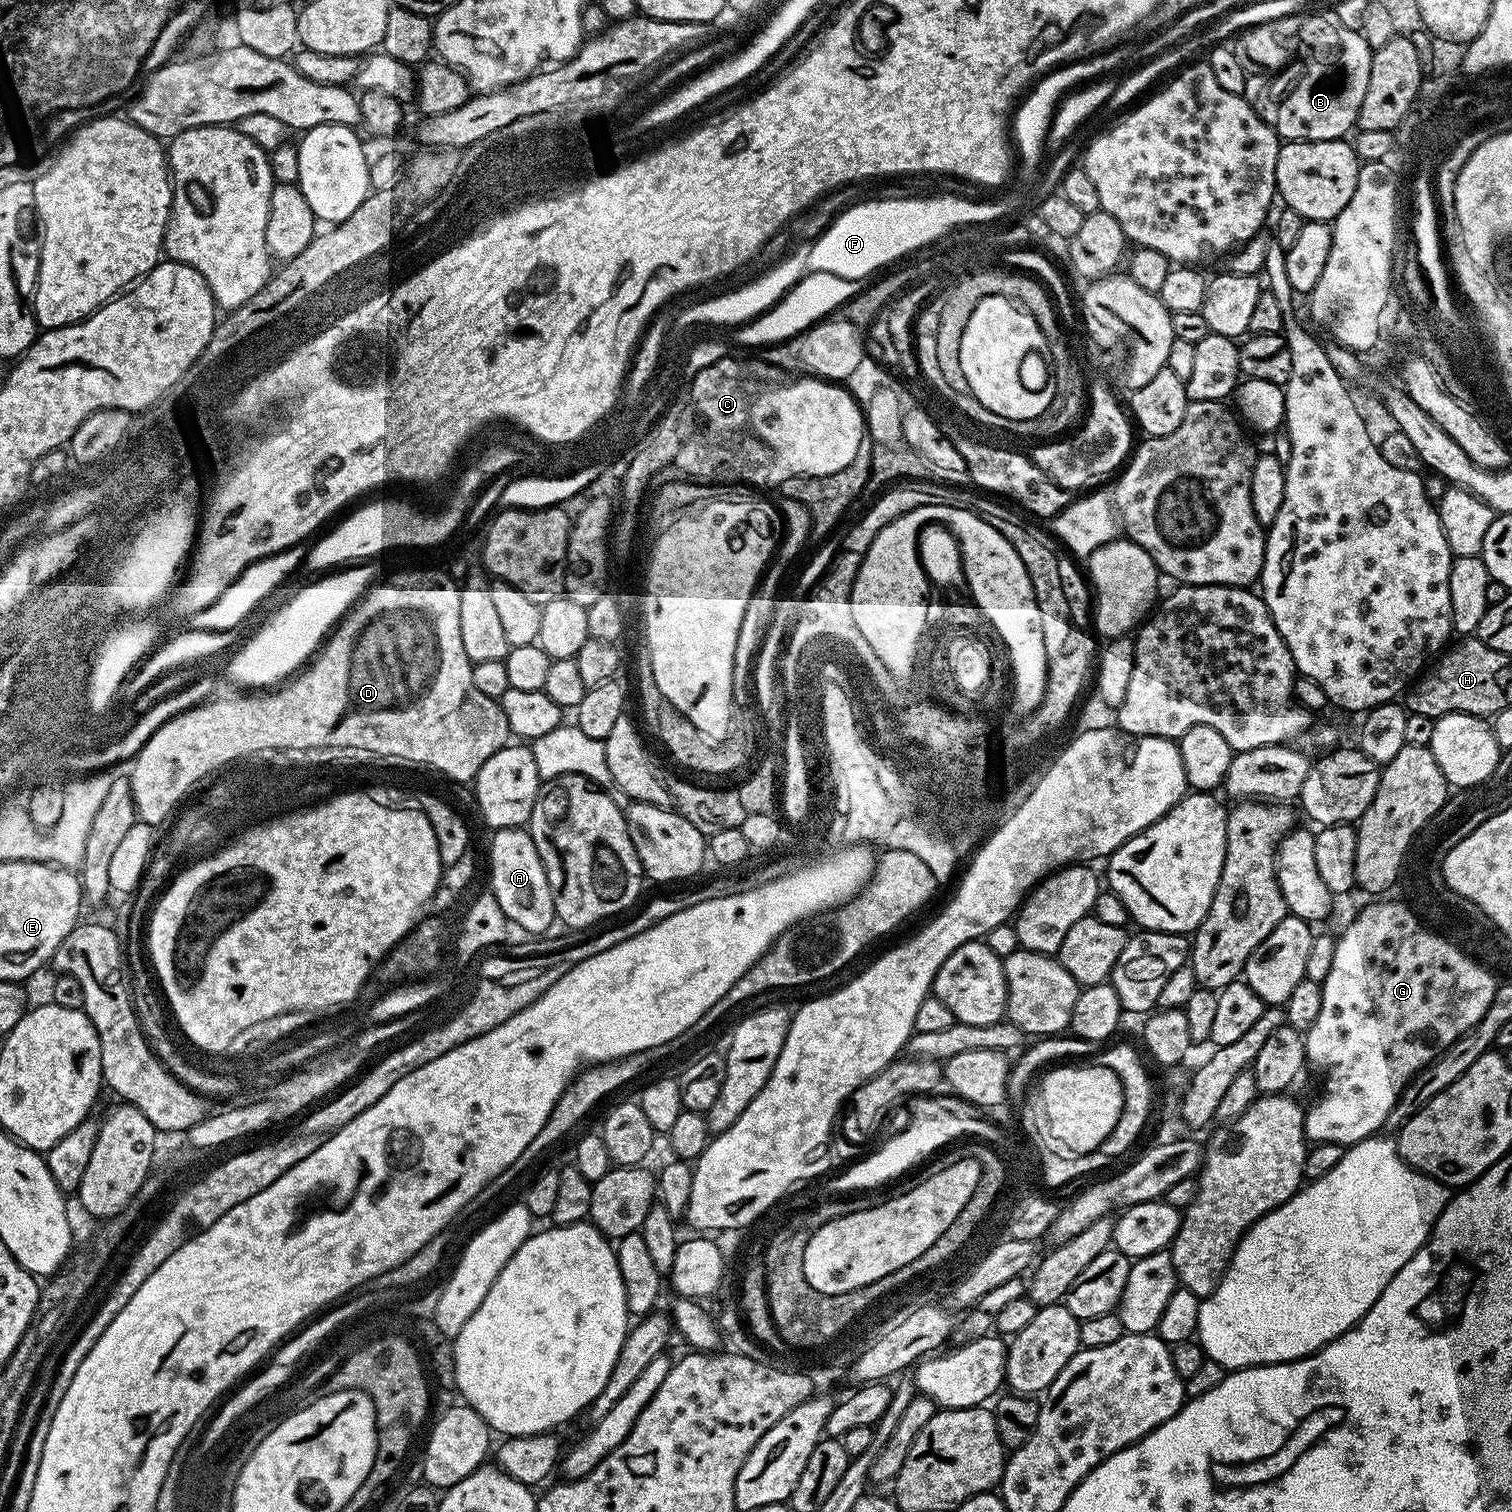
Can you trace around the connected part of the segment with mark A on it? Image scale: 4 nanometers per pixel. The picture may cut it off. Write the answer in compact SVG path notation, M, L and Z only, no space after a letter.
M523 827L498 828L491 835L492 845L488 848L488 872L492 875L490 891L506 920L513 925L516 923L524 932L546 931L556 920L556 907L532 835Z

